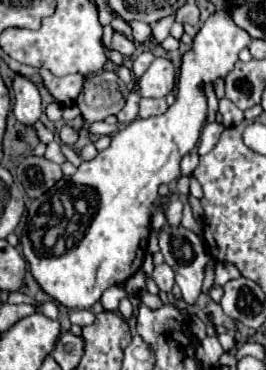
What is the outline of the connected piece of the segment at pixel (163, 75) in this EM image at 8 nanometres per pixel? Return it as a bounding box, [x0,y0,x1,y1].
[136,57,176,97]

